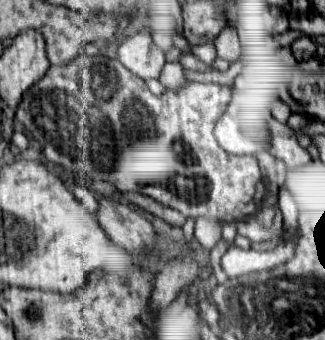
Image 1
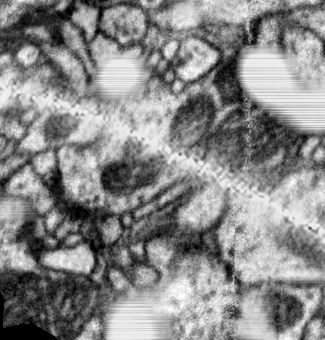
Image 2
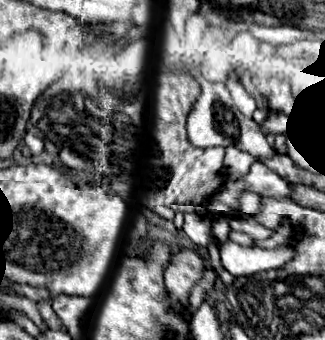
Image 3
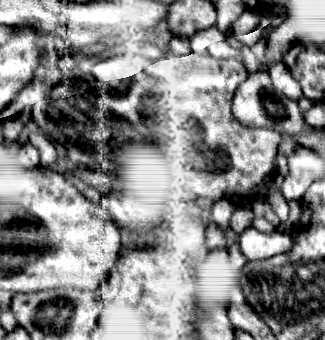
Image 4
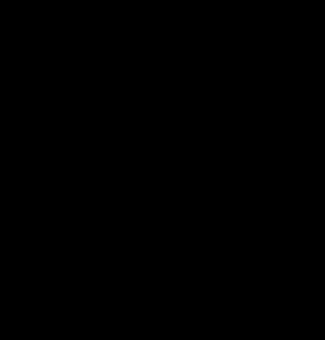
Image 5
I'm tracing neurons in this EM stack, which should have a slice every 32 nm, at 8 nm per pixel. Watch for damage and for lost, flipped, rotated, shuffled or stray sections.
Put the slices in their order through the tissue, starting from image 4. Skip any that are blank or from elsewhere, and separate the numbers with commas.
4, 2, 3, 1

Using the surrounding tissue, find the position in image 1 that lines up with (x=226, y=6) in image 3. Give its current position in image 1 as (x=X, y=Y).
(x=287, y=14)

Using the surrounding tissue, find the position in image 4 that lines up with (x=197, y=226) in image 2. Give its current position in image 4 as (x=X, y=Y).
(x=141, y=233)

